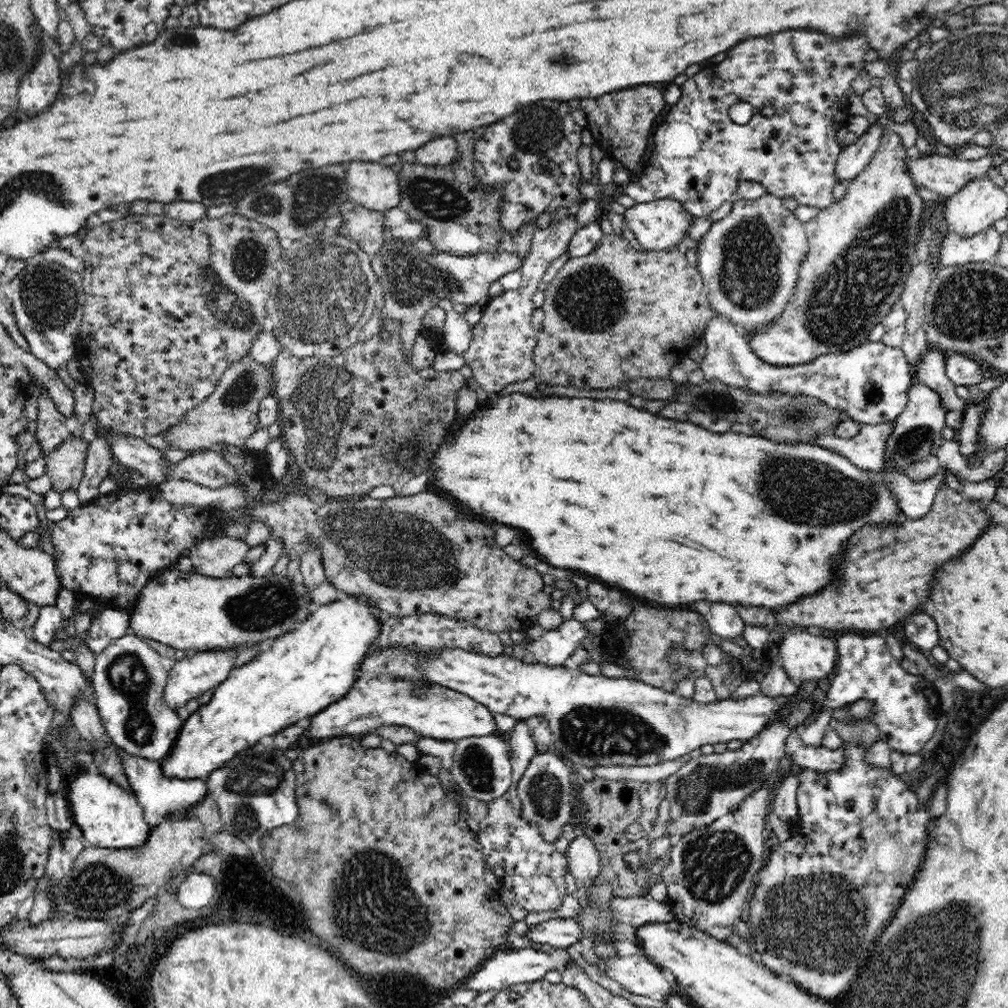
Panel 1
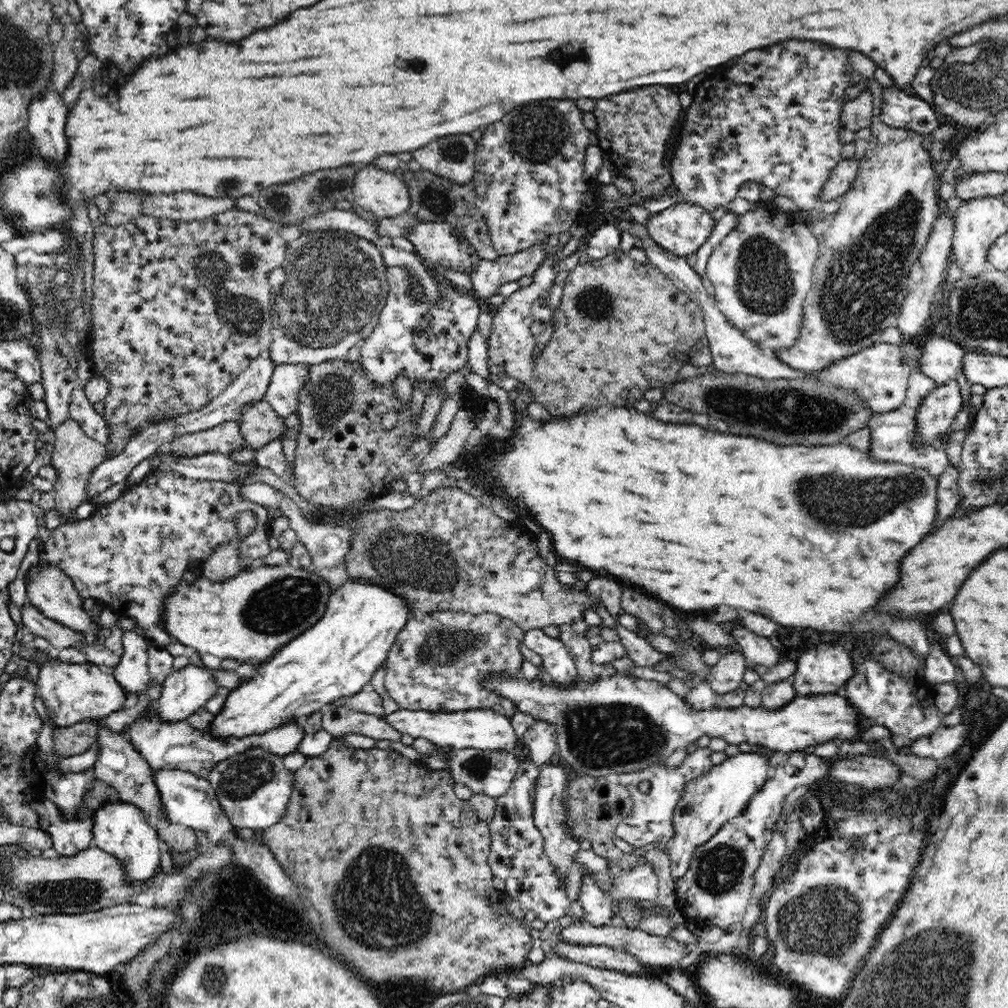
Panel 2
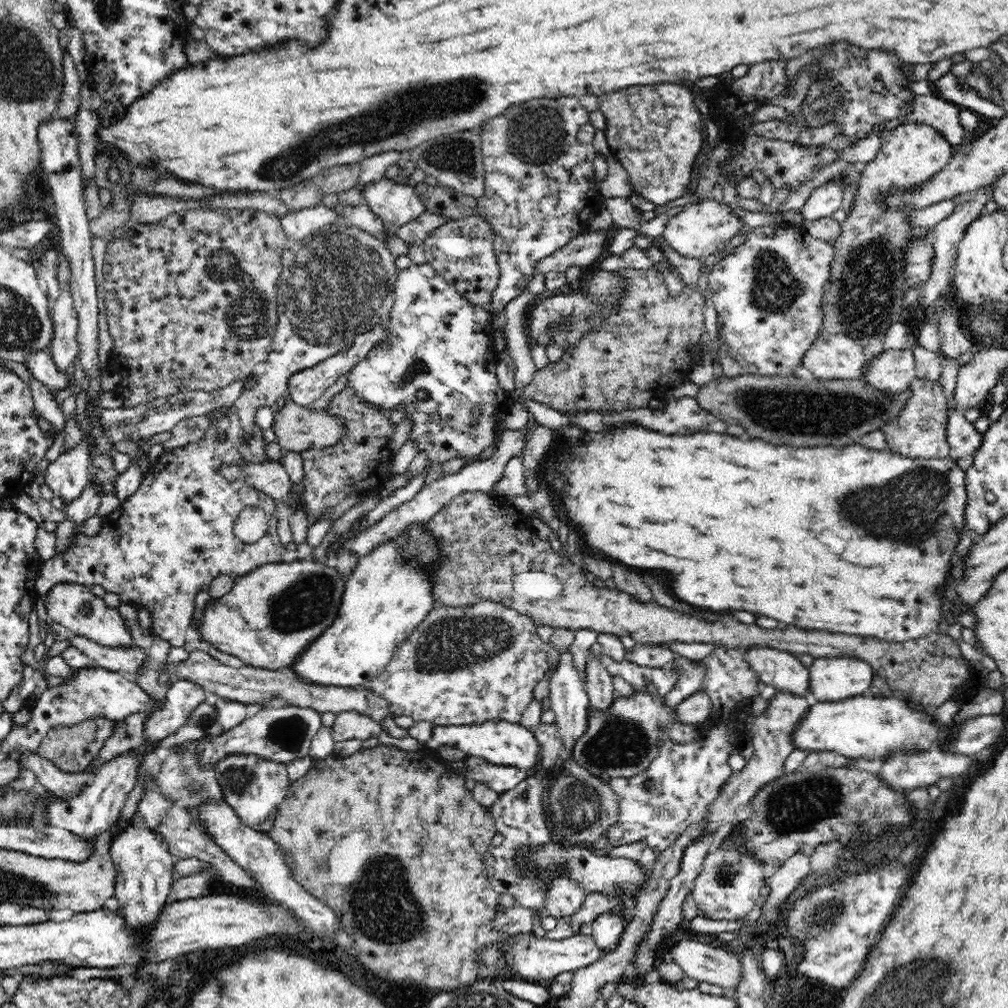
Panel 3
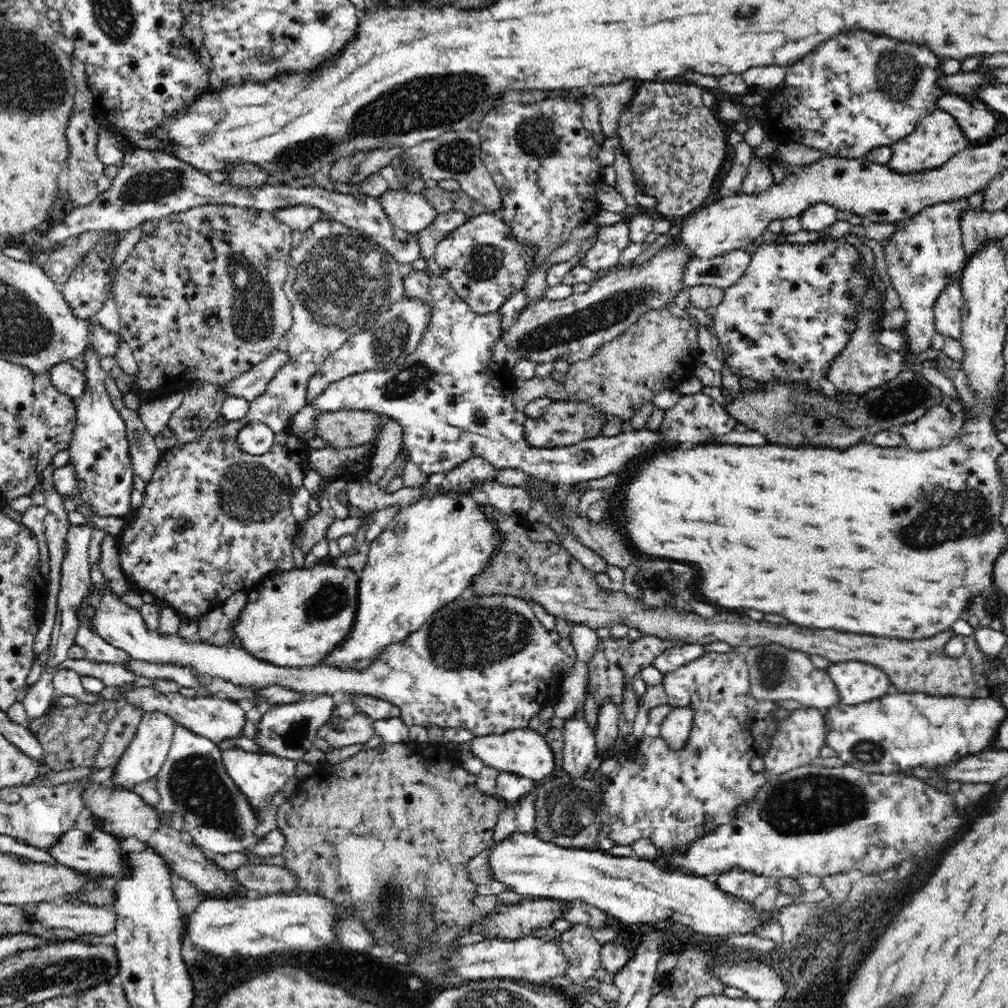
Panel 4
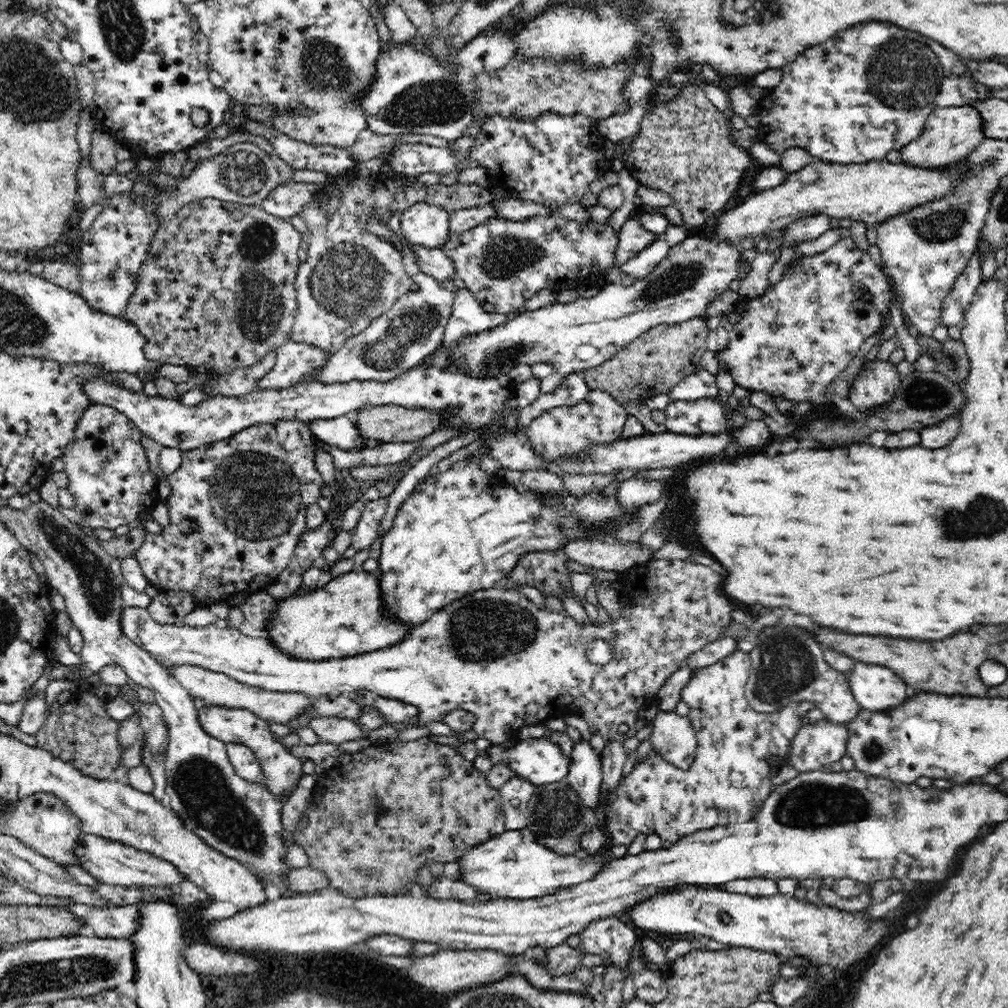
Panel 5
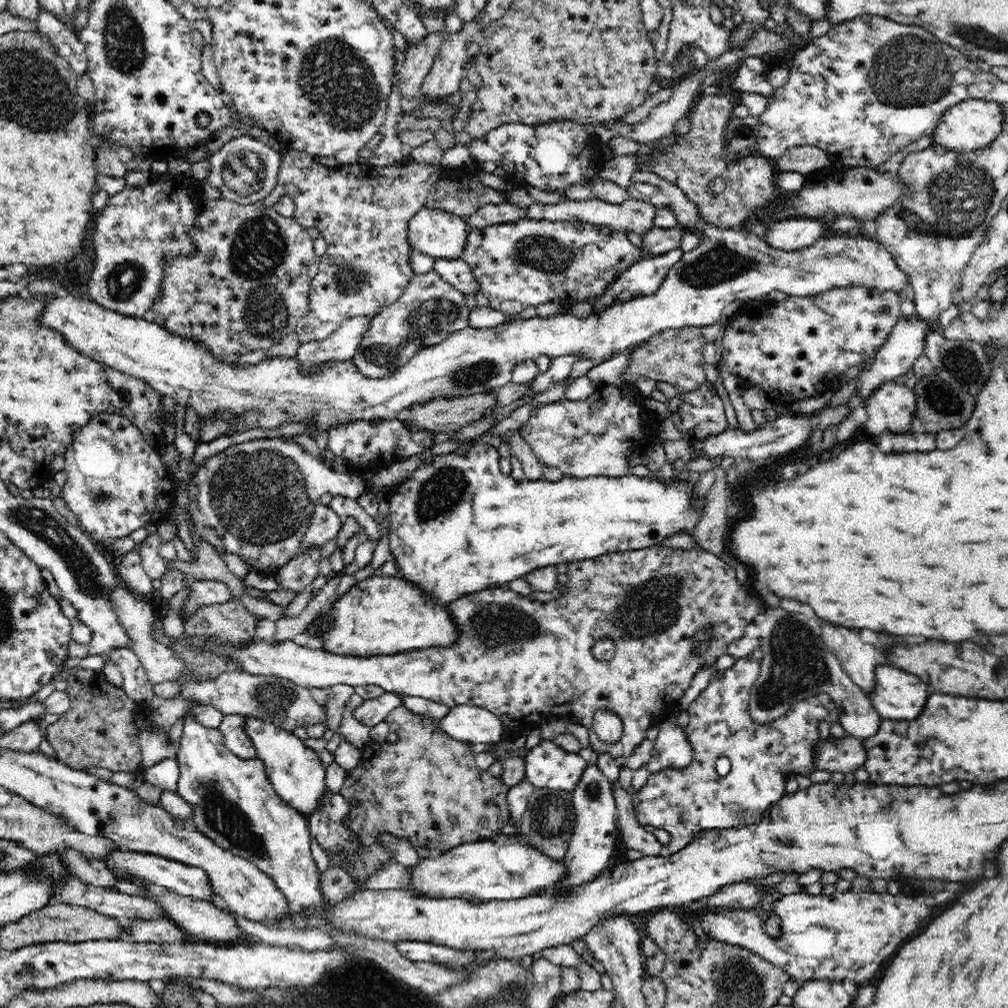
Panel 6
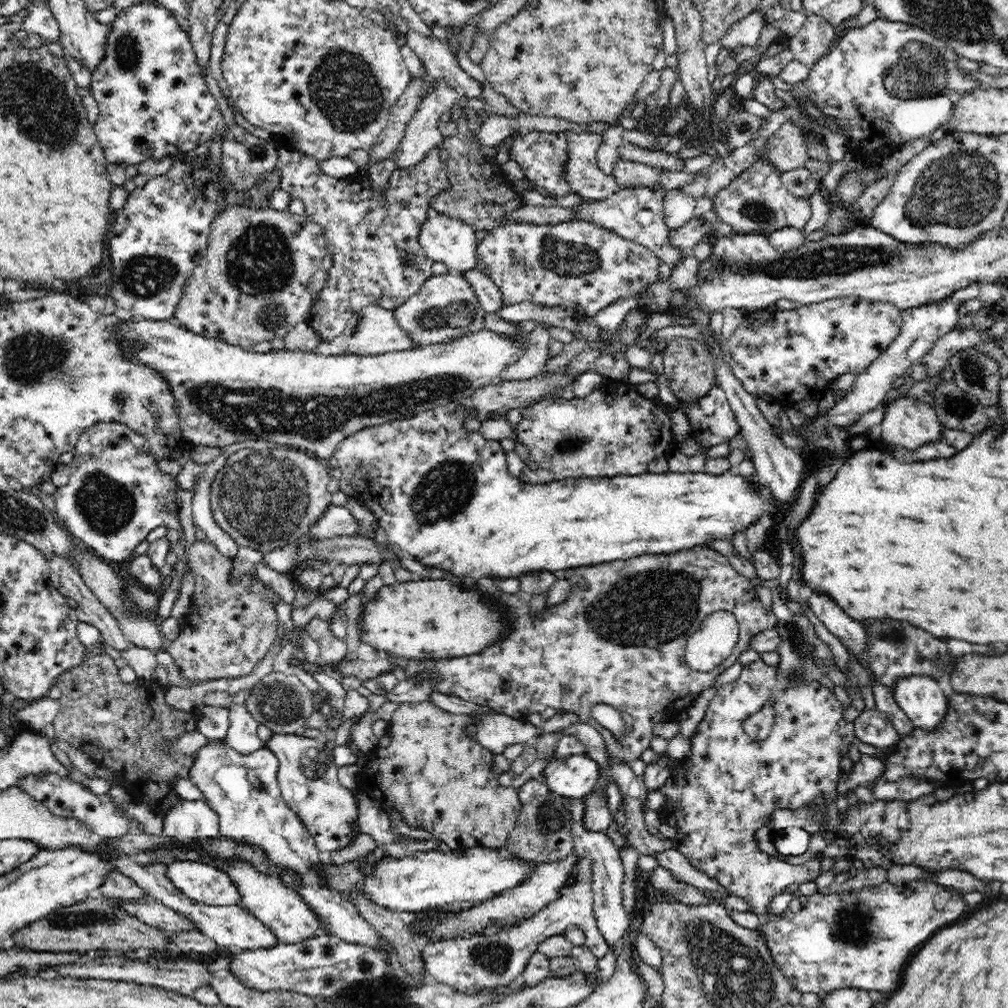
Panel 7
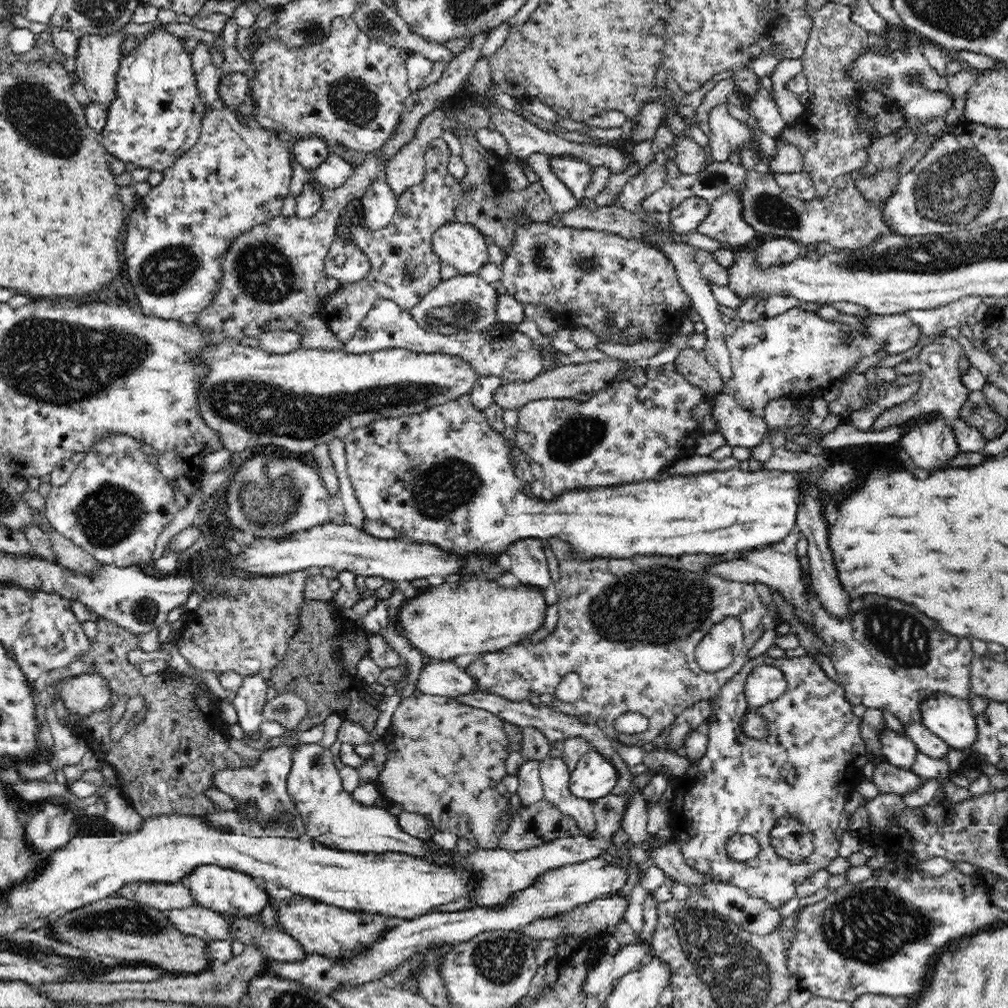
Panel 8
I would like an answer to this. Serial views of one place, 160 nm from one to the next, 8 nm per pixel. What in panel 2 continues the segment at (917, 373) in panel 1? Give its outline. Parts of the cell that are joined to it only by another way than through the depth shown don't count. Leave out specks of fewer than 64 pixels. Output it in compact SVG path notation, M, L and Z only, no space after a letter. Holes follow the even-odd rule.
M940 335L923 340L922 347L917 370L940 385L956 380L963 356L966 354L964 348Z

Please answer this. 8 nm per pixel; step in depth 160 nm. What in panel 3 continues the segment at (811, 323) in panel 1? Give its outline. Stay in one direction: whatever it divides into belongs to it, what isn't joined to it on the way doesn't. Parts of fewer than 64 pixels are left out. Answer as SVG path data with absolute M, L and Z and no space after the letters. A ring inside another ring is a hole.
M927 124L898 125L896 129L882 132L881 144L876 158L866 164L862 172L861 189L854 196L852 209L848 218L840 223L842 232L830 243L834 247L832 276L824 285L822 294L822 310L824 320L812 346L804 353L801 364L810 370L818 379L858 380L866 376L866 368L885 351L883 338L891 324L908 321L908 311L904 308L904 298L908 289L906 275L903 272L903 246L907 240L920 236L923 229L915 229L909 224L908 212L914 208L887 210L881 208L880 198L886 191L894 191L895 187L918 187L934 178L942 171L954 156L955 146L950 144L932 126Z

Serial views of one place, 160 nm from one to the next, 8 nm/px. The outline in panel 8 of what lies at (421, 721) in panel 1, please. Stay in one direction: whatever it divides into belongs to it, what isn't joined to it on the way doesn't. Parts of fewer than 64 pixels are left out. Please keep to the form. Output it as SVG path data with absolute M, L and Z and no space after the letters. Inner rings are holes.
M591 748L582 755L576 770L572 772L570 790L587 801L599 801L615 792L622 782L622 768L612 755Z

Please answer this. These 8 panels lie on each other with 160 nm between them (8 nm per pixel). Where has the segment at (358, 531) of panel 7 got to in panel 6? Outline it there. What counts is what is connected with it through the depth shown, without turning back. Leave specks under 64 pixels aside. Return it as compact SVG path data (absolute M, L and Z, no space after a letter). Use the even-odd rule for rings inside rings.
M319 503L315 506L310 525L302 540L302 548L296 556L301 555L306 549L320 549L328 540L337 536L341 527L340 517L329 506Z

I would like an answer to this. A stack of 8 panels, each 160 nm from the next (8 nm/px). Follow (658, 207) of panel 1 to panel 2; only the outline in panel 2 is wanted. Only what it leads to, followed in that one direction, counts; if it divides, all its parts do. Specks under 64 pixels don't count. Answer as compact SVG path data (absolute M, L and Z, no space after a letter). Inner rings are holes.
M677 203L651 216L646 222L650 239L676 256L694 254L716 225L704 207Z

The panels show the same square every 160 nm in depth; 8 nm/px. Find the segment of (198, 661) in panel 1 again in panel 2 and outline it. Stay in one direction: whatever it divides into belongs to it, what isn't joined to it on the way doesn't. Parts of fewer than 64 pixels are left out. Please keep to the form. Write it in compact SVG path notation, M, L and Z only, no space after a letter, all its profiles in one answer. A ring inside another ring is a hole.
M189 664L165 678L155 711L162 721L184 721L218 692L213 670Z

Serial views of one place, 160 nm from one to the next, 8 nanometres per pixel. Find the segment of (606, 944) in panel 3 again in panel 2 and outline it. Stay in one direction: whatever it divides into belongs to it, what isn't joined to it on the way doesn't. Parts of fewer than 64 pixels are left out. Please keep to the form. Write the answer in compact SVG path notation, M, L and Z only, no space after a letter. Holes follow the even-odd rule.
M596 874L583 876L581 884L579 903L583 909L584 920L596 927L612 925L612 919L616 914L614 902L600 889L596 882Z

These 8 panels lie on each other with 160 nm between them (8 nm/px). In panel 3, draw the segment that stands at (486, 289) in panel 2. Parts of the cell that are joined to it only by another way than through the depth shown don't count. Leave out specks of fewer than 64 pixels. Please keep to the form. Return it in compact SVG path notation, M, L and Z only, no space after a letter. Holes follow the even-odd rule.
M600 230L596 233L579 234L574 240L570 241L566 246L558 249L556 253L552 253L542 262L538 262L538 270L546 273L564 272L570 266L580 266L586 268L592 266L594 262L599 264L600 261L608 257L607 244L612 238L612 230Z

